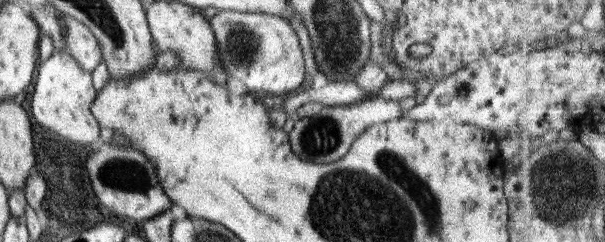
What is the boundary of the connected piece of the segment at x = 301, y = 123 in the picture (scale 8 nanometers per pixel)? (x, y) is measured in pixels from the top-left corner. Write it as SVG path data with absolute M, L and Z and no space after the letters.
M374 99L362 100L356 104L344 106L324 106L318 114L303 117L296 121L294 128L288 133L292 150L302 160L317 164L338 161L350 150L352 142L358 134L374 124L386 123L402 117L402 108L398 100Z

